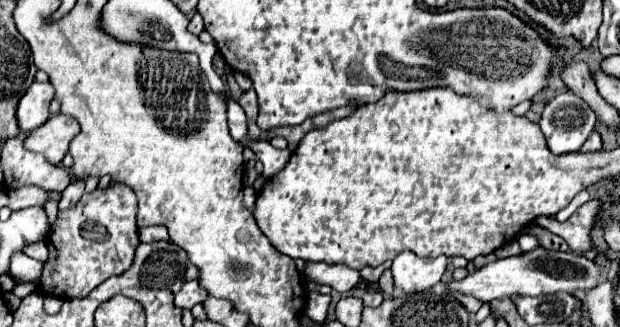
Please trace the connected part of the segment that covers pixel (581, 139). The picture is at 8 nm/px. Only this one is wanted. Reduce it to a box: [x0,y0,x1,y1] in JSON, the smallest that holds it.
[539,91,597,155]

